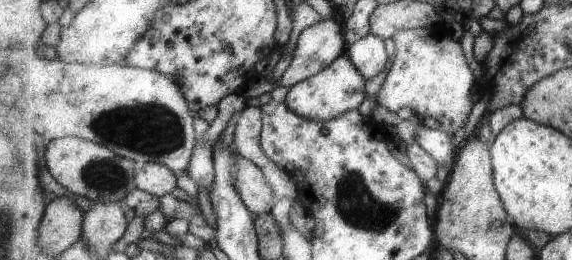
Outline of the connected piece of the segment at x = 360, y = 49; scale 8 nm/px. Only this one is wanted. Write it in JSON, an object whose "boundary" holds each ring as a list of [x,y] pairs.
{"boundary":[[[373,33],[349,45],[347,54],[367,81],[379,75],[389,61],[384,39]]]}

